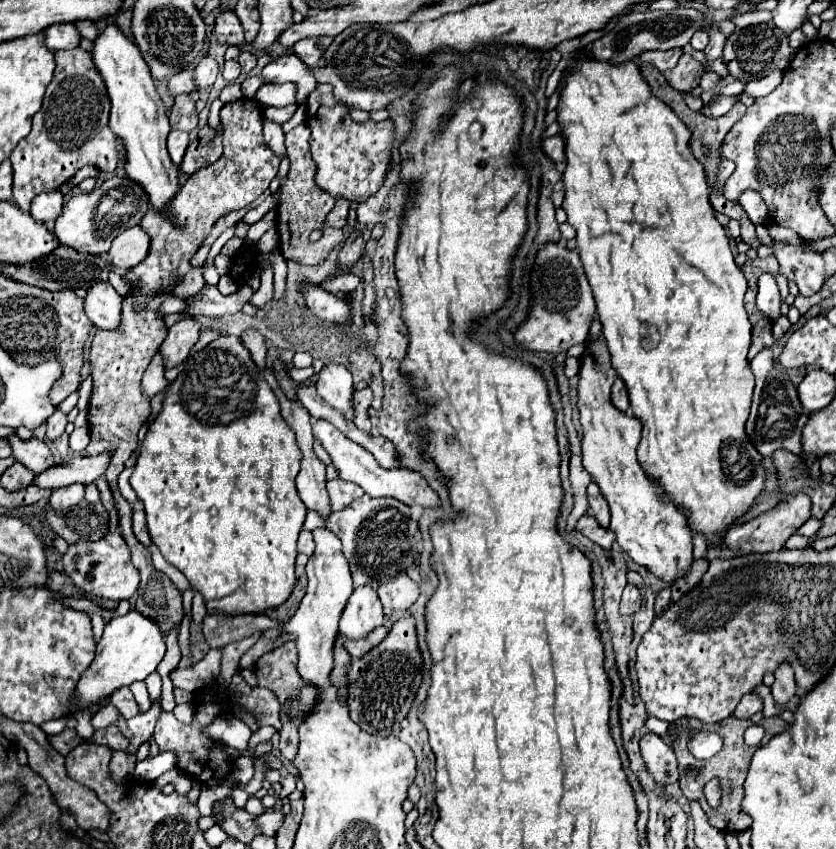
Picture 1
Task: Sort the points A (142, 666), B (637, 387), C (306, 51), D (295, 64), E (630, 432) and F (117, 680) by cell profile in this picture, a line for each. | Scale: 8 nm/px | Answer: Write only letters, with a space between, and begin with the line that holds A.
A F
B
C
D
E

